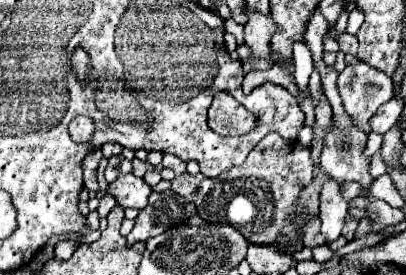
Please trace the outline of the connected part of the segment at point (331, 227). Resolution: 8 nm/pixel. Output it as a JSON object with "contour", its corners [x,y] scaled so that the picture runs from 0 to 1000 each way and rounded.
{"contour":[[[815,651],[791,695],[791,753],[786,753],[786,789],[796,804],[791,847],[805,862],[805,891],[840,855],[855,760],[860,738],[845,731],[845,716],[835,709],[835,673]]]}

